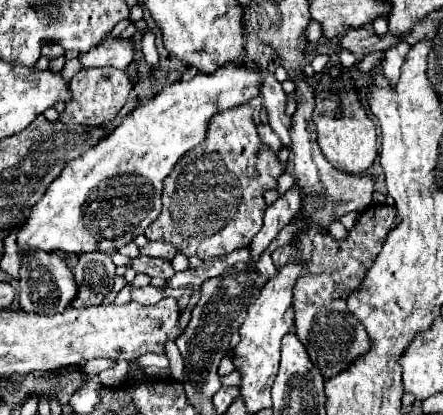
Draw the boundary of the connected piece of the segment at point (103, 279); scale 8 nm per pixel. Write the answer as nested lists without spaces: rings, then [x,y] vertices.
[[[103,252],[81,254],[77,266],[73,268],[75,280],[79,284],[79,294],[71,306],[85,308],[101,304],[101,300],[113,290],[115,272],[117,268],[109,254]]]

